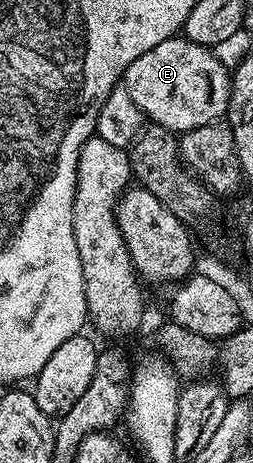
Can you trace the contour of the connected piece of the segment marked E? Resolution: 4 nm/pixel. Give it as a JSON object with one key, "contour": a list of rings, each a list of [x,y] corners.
{"contour":[[[183,35],[167,38],[147,53],[141,54],[126,67],[121,81],[129,97],[142,109],[144,116],[156,126],[164,127],[172,133],[184,133],[220,120],[226,114],[231,92],[228,66],[222,64],[210,48],[195,44]]]}

